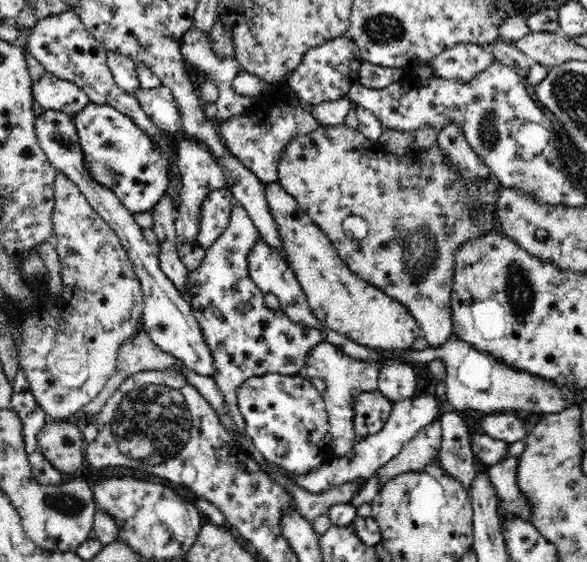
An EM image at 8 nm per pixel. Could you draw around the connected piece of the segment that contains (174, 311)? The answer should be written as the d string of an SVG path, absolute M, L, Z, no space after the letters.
M43 110L35 120L35 132L37 132L37 140L39 140L41 150L47 154L49 164L59 174L65 174L69 180L73 180L73 184L79 186L85 200L117 232L117 236L121 238L129 258L133 260L135 274L141 280L143 298L145 298L141 328L149 334L153 344L157 344L163 352L167 352L167 354L175 356L177 360L181 360L185 370L195 372L197 376L203 376L203 378L215 378L213 376L215 362L213 362L213 356L211 356L211 346L207 344L207 340L203 336L203 330L201 330L201 324L197 322L197 318L193 314L193 306L187 300L183 300L177 286L161 270L157 250L155 250L155 246L151 246L151 242L147 242L147 238L143 238L143 228L135 220L135 214L125 208L125 204L119 200L119 196L113 190L101 186L99 182L95 182L91 178L91 174L85 166L85 154L83 154L79 136L77 136L73 116L67 116L65 112L59 112L59 110Z

